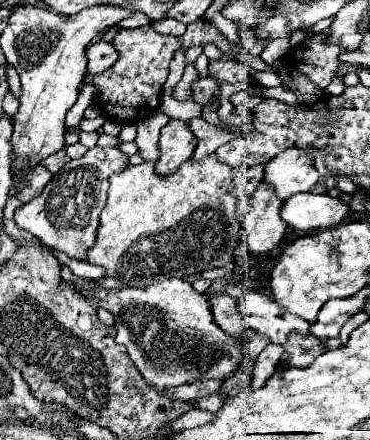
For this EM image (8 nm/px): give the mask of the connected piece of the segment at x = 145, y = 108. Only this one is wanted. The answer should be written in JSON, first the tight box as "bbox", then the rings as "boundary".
{"bbox":[85,19,241,123],"boundary":[[[201,19],[193,25],[187,25],[185,35],[179,37],[171,37],[171,35],[161,35],[157,33],[151,25],[147,27],[139,27],[133,31],[120,28],[114,37],[112,44],[117,49],[119,61],[105,73],[99,75],[85,75],[85,81],[95,85],[97,89],[97,103],[101,105],[101,111],[115,123],[135,123],[139,119],[145,119],[149,115],[153,115],[161,103],[161,91],[163,91],[163,83],[167,81],[169,75],[169,61],[173,57],[173,53],[179,47],[193,47],[193,45],[205,45],[205,43],[215,43],[225,55],[235,57],[241,47],[233,41],[227,41],[219,29],[209,23],[207,19]]]}

